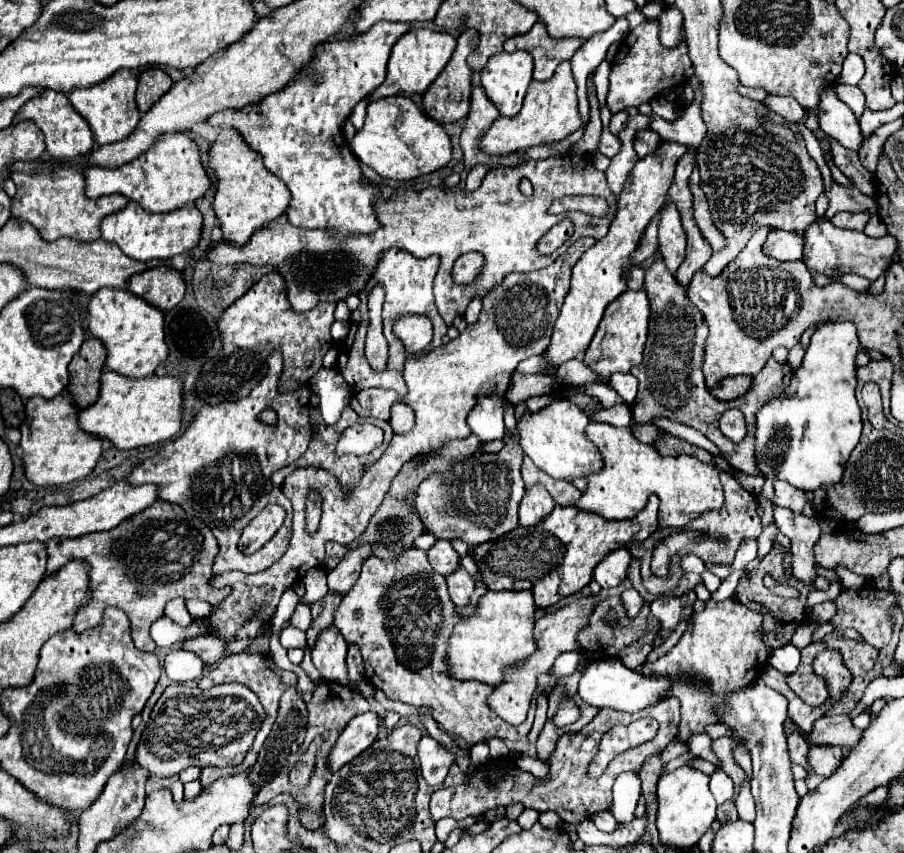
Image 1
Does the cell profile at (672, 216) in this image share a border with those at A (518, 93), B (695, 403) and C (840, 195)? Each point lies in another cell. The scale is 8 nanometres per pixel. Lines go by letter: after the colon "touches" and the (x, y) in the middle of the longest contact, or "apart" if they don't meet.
A: apart
B: touches (666, 267)
C: apart

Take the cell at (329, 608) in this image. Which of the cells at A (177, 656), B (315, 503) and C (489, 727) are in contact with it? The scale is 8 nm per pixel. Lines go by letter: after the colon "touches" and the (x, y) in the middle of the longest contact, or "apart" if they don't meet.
A: apart
B: apart
C: touches (336, 610)

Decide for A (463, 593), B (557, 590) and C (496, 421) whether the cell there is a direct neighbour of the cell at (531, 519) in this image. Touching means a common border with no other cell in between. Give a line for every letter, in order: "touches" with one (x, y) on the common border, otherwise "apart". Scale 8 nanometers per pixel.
A: apart
B: touches (539, 521)
C: apart

